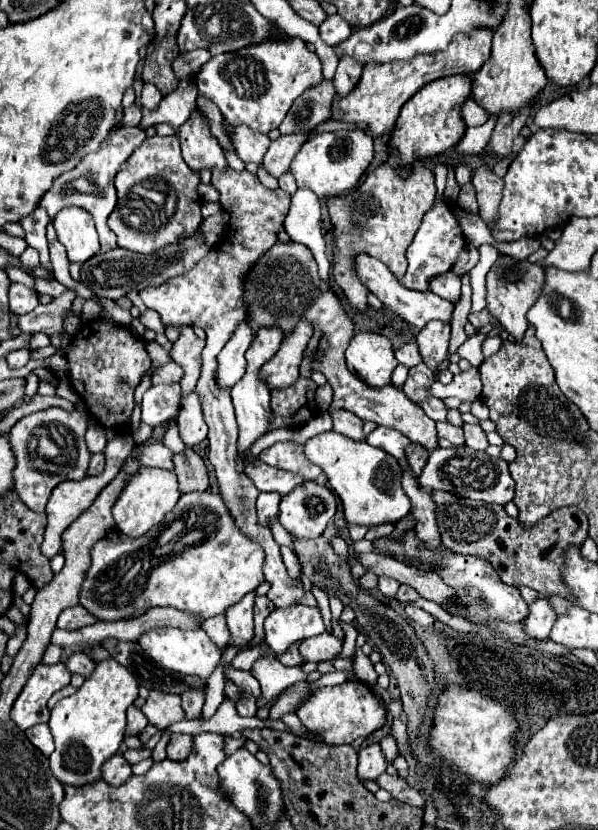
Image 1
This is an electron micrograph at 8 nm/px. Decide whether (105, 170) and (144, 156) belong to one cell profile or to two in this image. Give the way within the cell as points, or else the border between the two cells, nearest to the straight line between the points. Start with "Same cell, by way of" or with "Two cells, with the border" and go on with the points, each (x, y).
Two cells, with the border (118, 246), (117, 235), (108, 226), (108, 218), (111, 216), (118, 201), (114, 178), (119, 169), (125, 164), (125, 161), (143, 144), (146, 136)

